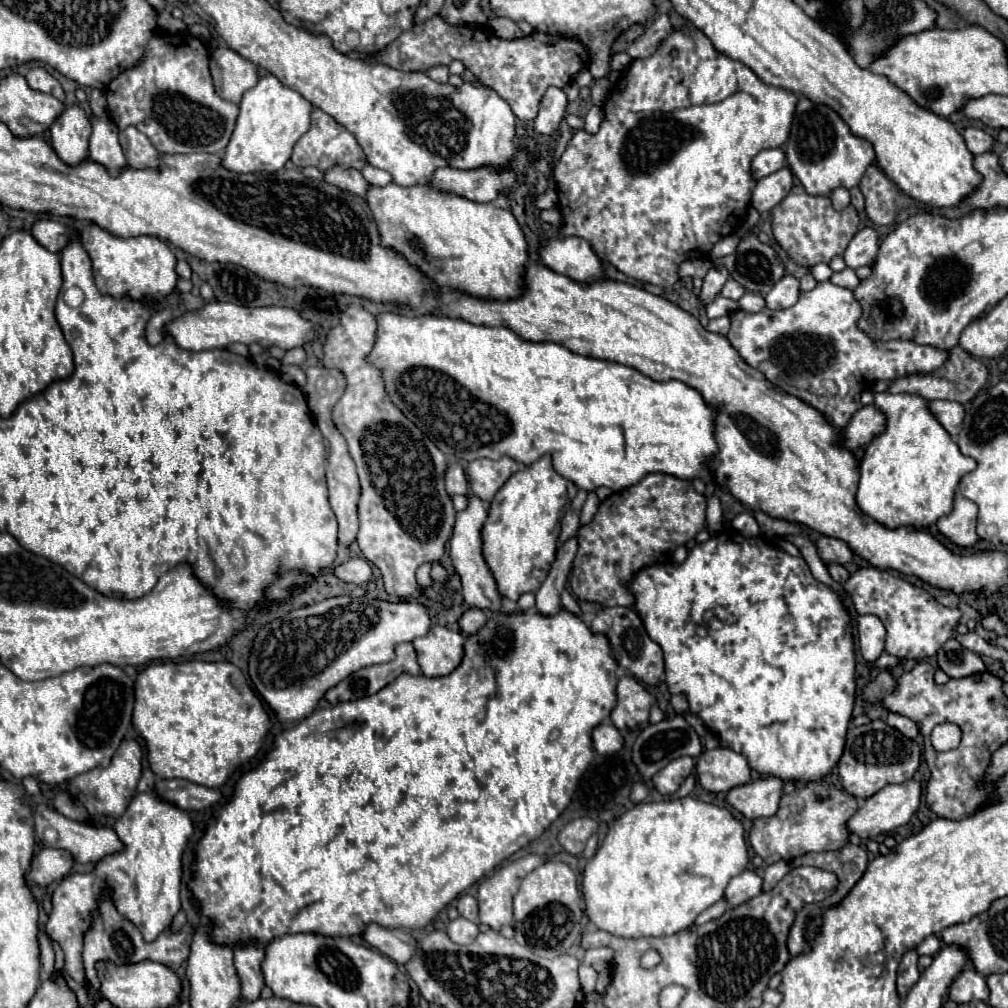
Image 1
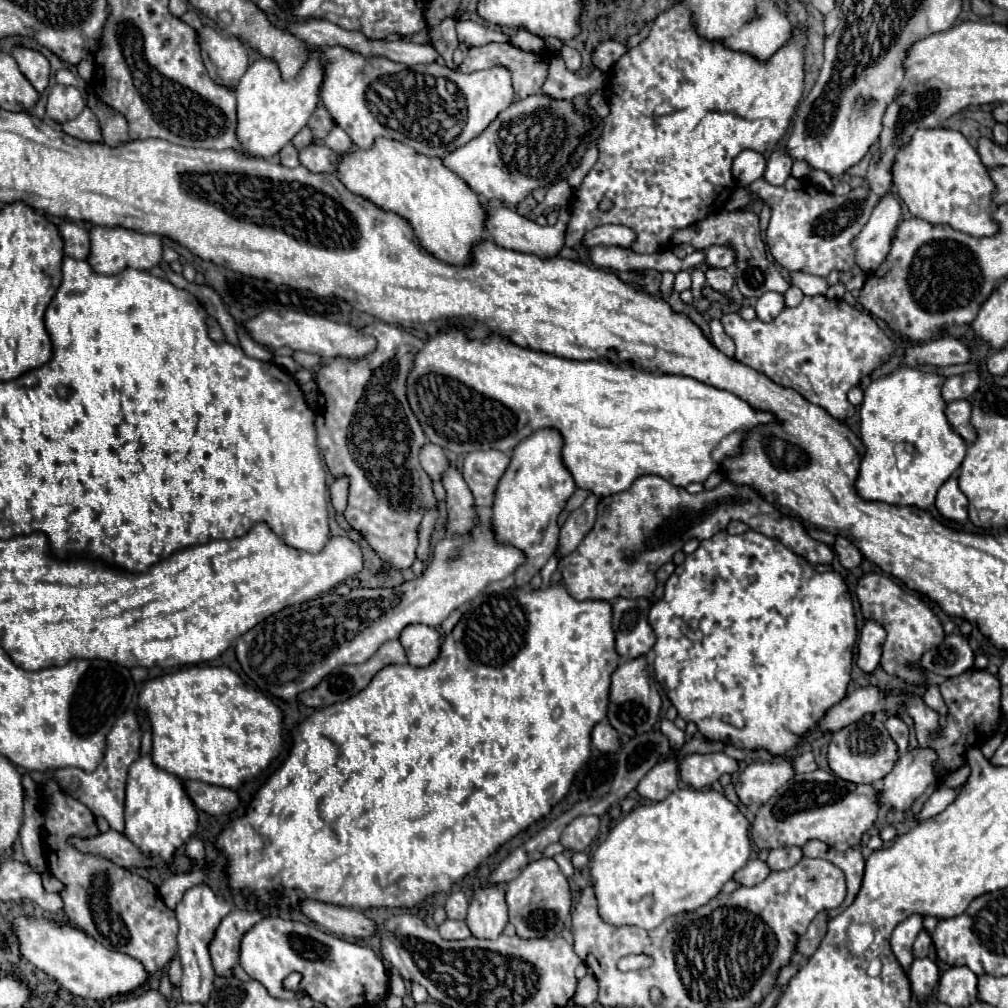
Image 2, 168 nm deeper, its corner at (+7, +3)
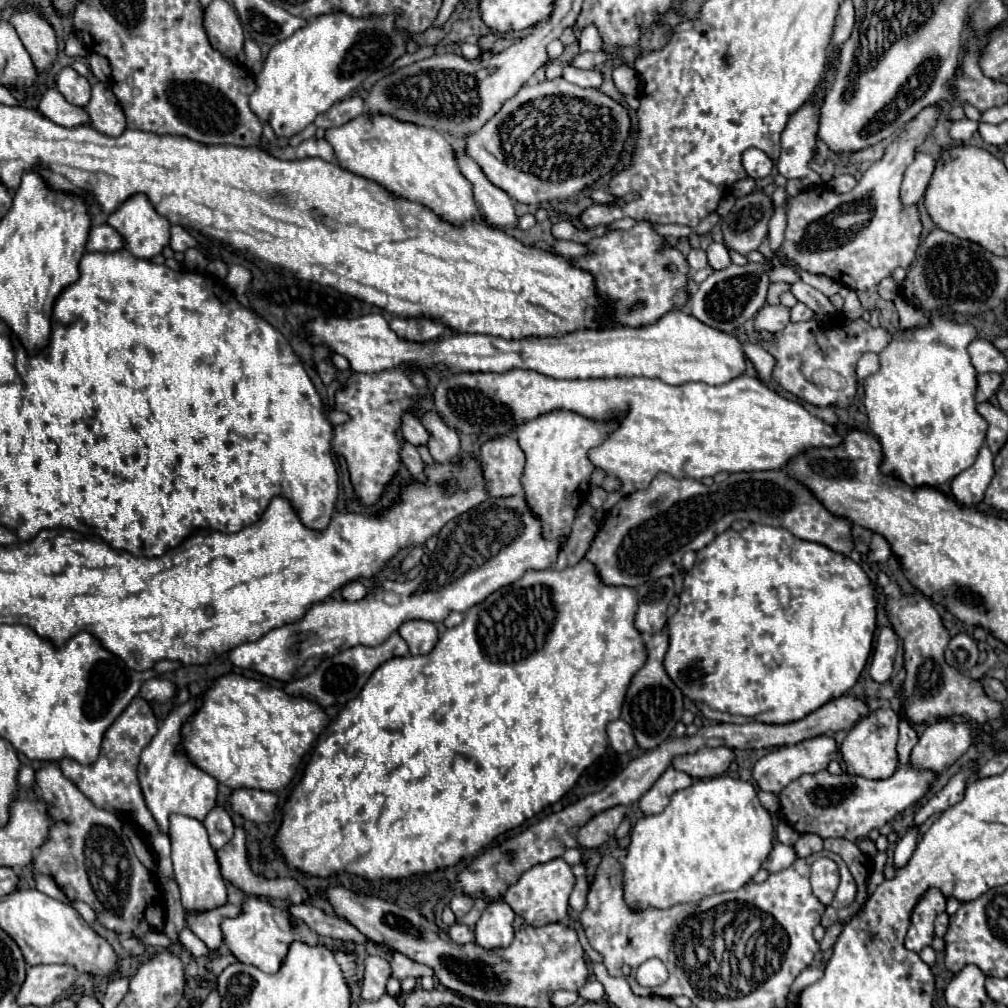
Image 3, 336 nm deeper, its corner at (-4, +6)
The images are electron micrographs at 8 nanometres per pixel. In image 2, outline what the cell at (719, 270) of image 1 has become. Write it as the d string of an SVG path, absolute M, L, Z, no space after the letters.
M711 246L707 250L707 268L709 270L729 268L733 262L735 262L735 254L729 246Z

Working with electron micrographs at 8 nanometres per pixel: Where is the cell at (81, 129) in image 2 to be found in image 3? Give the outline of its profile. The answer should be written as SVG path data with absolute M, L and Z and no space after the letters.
M46 89L46 93L38 103L38 111L64 127L76 127L88 123L86 111L82 107L68 103L58 89Z

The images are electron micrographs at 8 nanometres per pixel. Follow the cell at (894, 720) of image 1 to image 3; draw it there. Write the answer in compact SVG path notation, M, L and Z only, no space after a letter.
M902 719L900 721L900 737L898 737L898 763L900 765L908 765L910 751L916 743L918 743L918 735L916 735L914 727L906 719Z

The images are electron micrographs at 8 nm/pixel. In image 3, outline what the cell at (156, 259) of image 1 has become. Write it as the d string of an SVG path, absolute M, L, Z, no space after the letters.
M136 193L126 199L108 217L108 225L124 235L126 249L140 259L152 259L170 241L168 219L156 213L148 195L144 193Z

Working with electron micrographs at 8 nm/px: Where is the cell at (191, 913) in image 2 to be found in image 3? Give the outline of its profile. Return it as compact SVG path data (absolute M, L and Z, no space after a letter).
M170 815L168 827L170 843L172 843L172 863L174 863L174 879L180 885L182 905L186 911L208 911L226 903L226 883L220 873L216 849L210 845L208 831L202 821L186 817L186 815Z

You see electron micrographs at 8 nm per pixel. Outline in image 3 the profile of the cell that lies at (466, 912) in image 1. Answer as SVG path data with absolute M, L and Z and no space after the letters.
M456 895L456 897L452 897L452 901L450 901L450 909L452 909L452 913L454 913L458 919L462 919L462 917L472 909L472 905L474 905L474 899L472 899L470 895Z

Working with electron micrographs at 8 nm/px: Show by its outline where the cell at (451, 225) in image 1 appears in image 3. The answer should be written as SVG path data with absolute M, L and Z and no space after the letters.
M362 113L340 127L326 129L324 137L336 153L342 169L374 179L390 193L416 201L432 209L438 217L460 225L478 215L470 181L460 173L452 145L434 127L418 127L416 123L402 123L390 115Z

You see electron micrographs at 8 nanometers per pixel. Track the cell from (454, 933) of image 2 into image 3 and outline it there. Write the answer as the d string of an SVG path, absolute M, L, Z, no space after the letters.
M454 925L454 927L450 927L448 935L454 943L460 943L460 945L474 941L474 929L468 925Z

